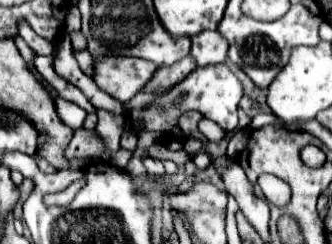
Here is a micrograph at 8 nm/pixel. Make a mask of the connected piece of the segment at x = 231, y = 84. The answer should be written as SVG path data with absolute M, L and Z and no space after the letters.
M216 64L216 66L192 70L184 80L174 84L168 92L156 96L142 110L130 112L128 118L142 122L140 132L160 132L162 138L168 138L168 134L172 134L172 128L178 126L178 118L180 116L184 116L190 110L198 110L206 118L210 118L216 124L220 124L226 132L232 132L238 126L236 110L238 110L240 98L242 98L242 84L240 84L240 80L228 70L226 64Z

